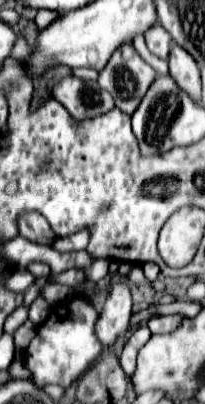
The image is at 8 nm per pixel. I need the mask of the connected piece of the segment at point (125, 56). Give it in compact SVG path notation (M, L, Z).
M124 44L114 52L106 68L100 72L98 84L108 90L116 106L126 112L134 114L138 104L142 102L142 96L146 94L146 88L154 82L154 68L148 66L132 44Z

